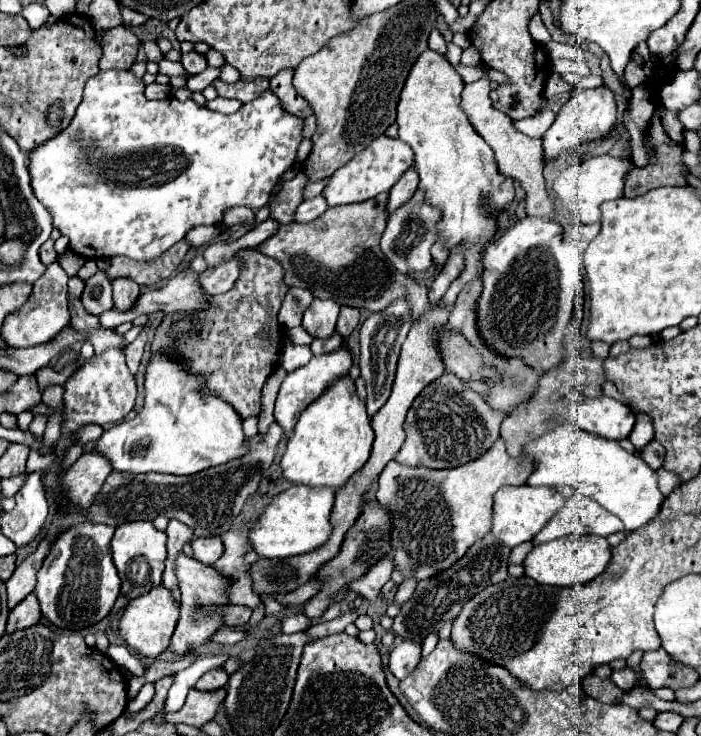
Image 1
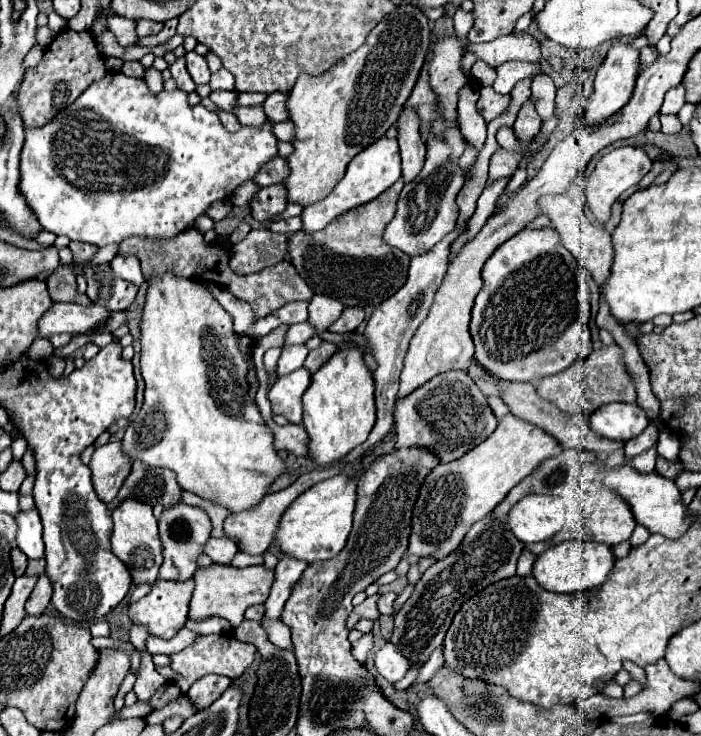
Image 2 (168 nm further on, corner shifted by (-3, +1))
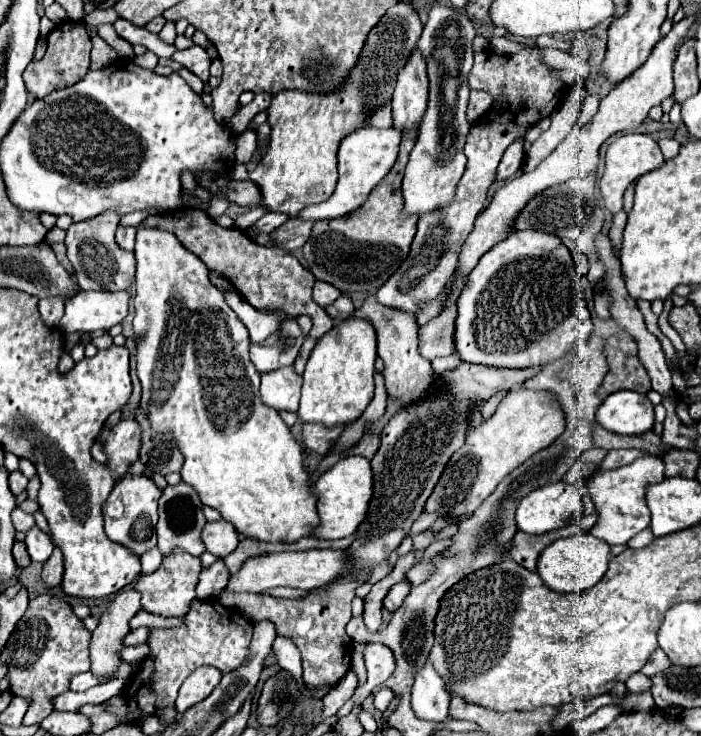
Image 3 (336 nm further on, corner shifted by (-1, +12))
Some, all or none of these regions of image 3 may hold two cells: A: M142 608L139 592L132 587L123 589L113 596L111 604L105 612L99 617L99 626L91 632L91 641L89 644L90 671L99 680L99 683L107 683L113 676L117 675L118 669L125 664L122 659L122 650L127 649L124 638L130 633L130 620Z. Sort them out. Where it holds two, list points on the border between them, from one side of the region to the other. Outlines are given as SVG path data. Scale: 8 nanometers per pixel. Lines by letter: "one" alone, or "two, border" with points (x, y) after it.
A: one

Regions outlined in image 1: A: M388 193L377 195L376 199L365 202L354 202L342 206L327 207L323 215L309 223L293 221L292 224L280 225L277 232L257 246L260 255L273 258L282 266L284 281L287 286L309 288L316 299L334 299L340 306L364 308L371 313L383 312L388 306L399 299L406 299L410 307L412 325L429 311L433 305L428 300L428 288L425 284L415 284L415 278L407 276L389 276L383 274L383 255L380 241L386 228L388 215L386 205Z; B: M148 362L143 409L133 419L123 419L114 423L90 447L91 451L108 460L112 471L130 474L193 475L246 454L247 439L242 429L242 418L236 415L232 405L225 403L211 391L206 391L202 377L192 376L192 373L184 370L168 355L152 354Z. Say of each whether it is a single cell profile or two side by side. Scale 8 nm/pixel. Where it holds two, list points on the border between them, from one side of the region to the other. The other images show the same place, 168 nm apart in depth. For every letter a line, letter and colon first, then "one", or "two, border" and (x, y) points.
A: one
B: one

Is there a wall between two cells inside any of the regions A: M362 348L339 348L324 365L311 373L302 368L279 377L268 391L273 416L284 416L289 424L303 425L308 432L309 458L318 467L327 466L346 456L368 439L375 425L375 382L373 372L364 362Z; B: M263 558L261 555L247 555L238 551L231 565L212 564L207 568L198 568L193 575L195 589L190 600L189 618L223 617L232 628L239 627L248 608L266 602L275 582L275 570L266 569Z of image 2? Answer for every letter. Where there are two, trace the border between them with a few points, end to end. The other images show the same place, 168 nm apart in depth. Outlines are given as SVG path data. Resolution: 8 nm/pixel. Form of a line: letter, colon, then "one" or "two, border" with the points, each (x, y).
A: two, border (311, 373), (308, 384), (301, 395), (302, 424)
B: two, border (262, 564), (252, 564), (237, 568), (230, 565)

